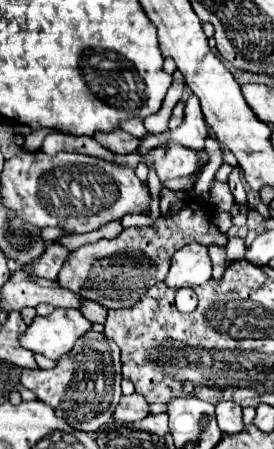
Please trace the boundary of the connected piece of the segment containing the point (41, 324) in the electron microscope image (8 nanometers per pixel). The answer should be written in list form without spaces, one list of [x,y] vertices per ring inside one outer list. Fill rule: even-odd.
[[[58,308],[48,316],[36,316],[20,340],[24,348],[58,360],[60,356],[68,354],[74,348],[76,340],[90,328],[92,322],[86,320],[82,312]]]

